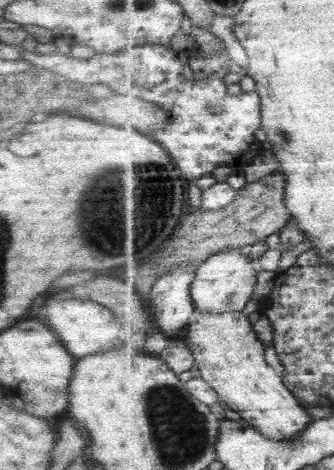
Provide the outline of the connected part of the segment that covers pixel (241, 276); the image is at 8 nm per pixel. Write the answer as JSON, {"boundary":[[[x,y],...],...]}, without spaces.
{"boundary":[[[247,249],[227,250],[211,256],[197,268],[196,278],[192,282],[192,297],[197,311],[201,314],[224,314],[244,310],[246,304],[252,300],[252,292],[258,282],[258,271],[259,266],[248,256]]]}

